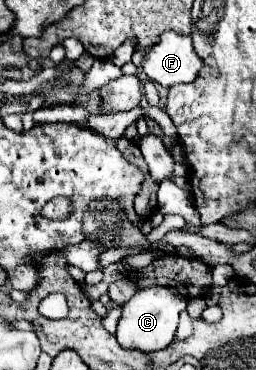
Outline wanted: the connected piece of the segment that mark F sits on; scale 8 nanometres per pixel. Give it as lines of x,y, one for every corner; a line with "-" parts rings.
176,30
162,32
158,44
146,50
142,60
146,76
164,88
194,82
200,68
202,58
194,54
192,38
188,34
178,34

